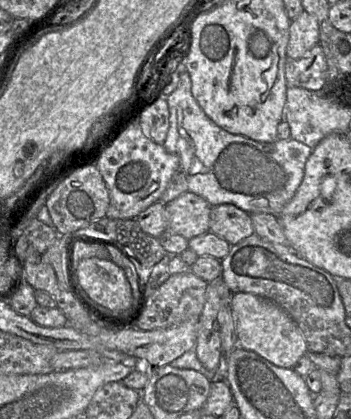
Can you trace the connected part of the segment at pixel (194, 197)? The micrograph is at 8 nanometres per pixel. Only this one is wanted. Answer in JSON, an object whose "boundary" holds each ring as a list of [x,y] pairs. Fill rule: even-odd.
{"boundary":[[[187,191],[165,204],[167,230],[191,239],[209,231],[212,206],[200,195]]]}

